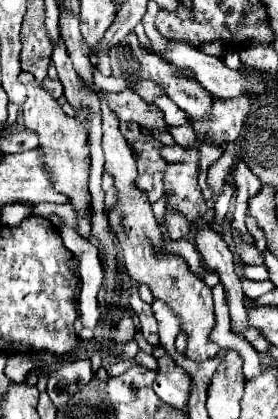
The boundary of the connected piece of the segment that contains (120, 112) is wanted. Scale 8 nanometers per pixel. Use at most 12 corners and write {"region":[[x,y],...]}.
{"region":[[132,90],[104,92],[108,108],[122,122],[150,130],[168,124],[154,104]]}

